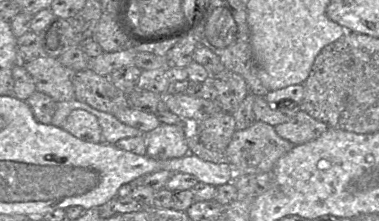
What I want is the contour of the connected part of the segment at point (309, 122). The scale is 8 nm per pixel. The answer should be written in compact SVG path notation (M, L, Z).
M300 110L289 122L274 128L281 138L296 146L317 139L329 127Z

